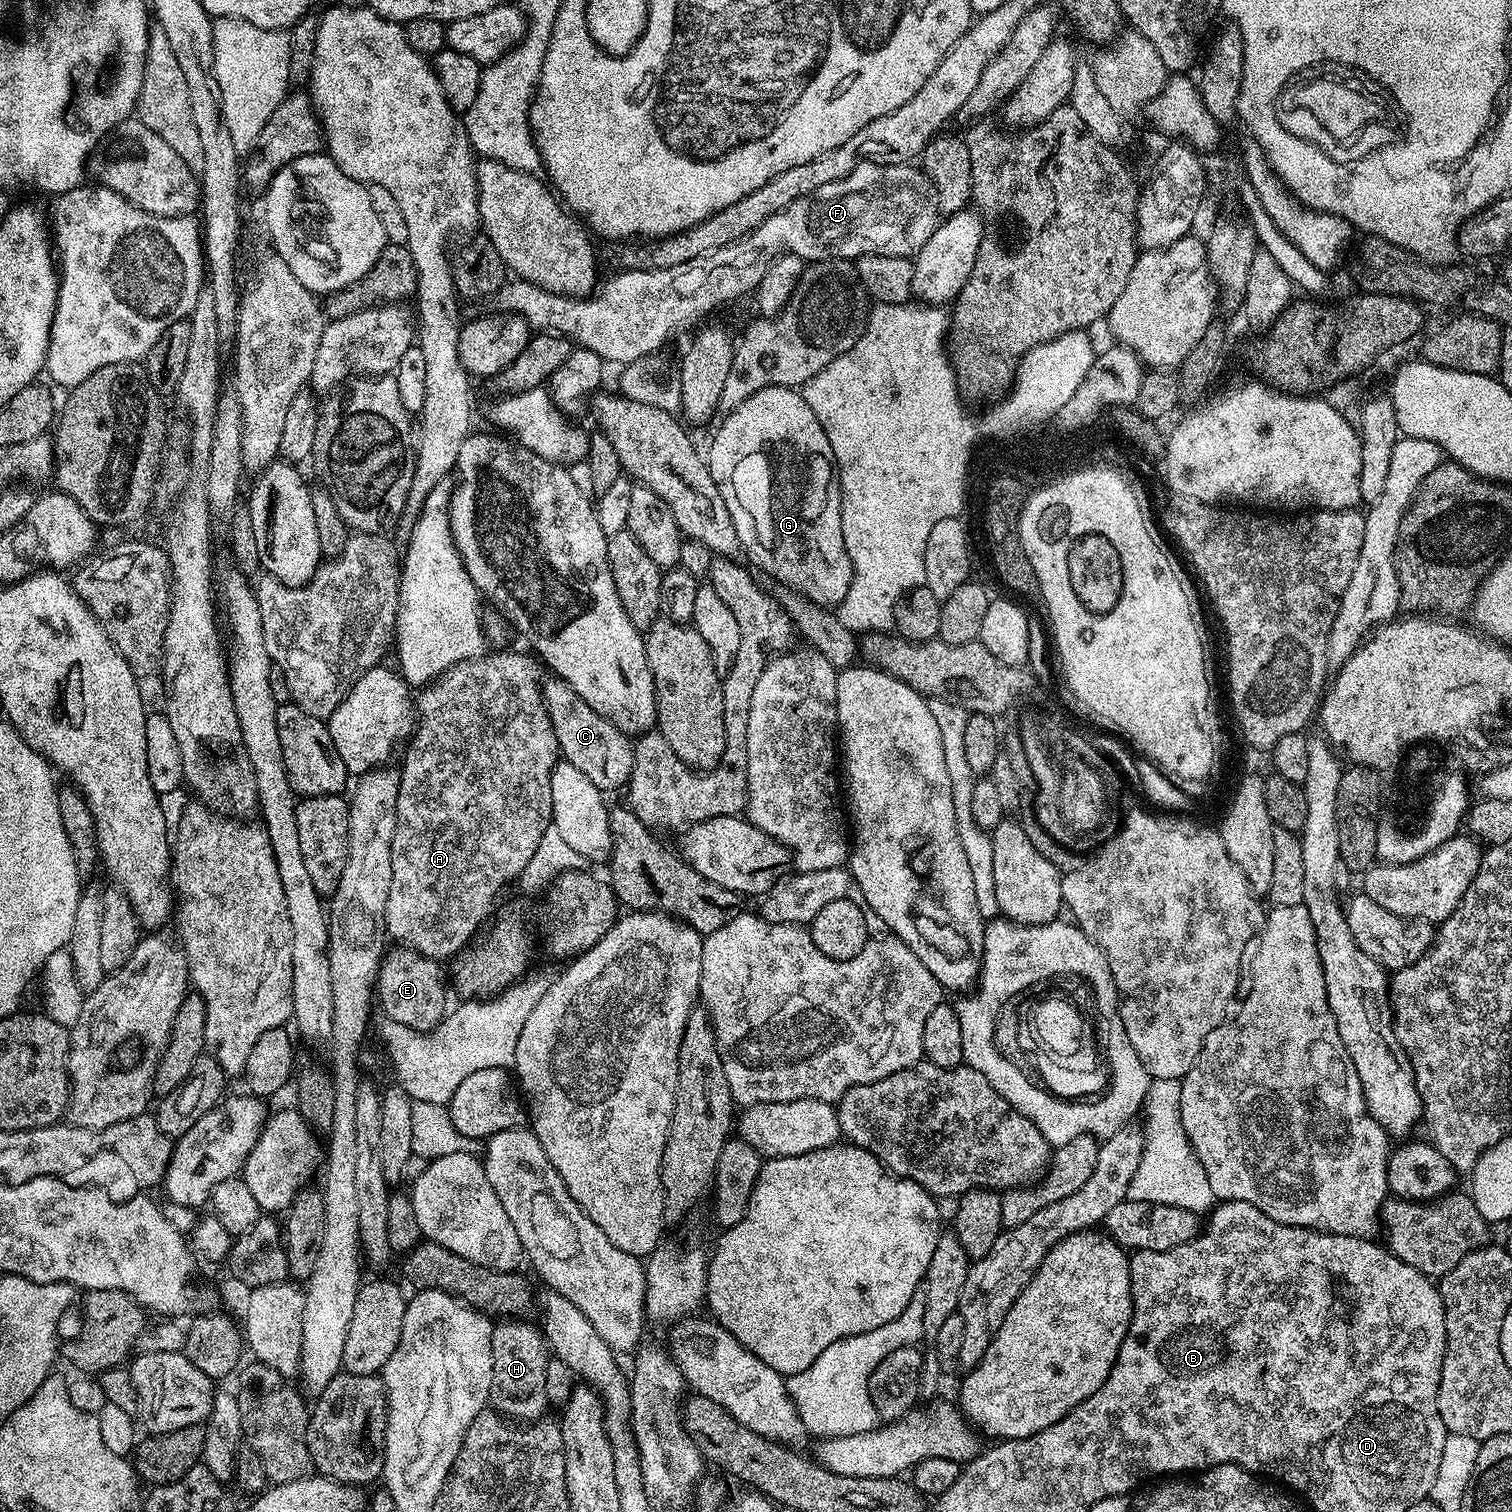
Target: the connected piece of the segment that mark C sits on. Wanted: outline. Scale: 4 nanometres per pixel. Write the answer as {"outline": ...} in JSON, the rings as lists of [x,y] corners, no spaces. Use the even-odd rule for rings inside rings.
{"outline":[[[559,678],[551,679],[543,681],[542,691],[544,705],[552,715],[560,756],[574,766],[578,766],[578,770],[582,770],[582,774],[586,774],[586,778],[590,778],[594,786],[602,790],[623,789],[628,779],[632,777],[633,741],[625,733],[619,732],[609,720],[602,718],[602,714],[586,706],[586,702],[582,702],[580,695],[568,683]]]}

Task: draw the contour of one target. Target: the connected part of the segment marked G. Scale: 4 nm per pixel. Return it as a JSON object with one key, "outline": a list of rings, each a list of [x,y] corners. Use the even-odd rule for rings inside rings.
{"outline":[[[764,387],[725,416],[728,417],[717,430],[712,449],[706,452],[706,463],[726,502],[726,510],[730,510],[737,541],[768,552],[785,589],[795,590],[824,609],[835,609],[852,585],[852,563],[842,538],[840,478],[826,430],[814,418],[814,410],[810,410],[803,395],[790,388]]]}

